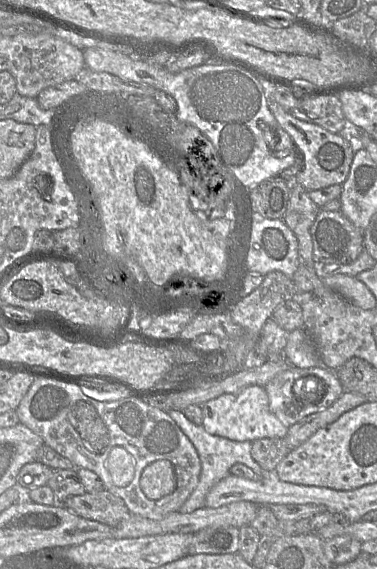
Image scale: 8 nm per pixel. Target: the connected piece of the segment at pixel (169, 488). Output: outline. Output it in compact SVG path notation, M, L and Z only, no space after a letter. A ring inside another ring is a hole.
M166 459L147 465L140 478L140 488L153 501L160 500L174 492L177 479L173 464Z

